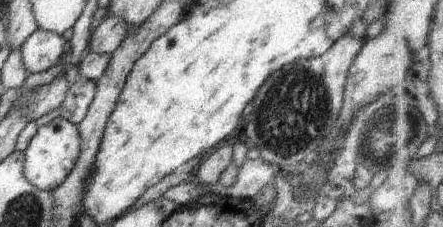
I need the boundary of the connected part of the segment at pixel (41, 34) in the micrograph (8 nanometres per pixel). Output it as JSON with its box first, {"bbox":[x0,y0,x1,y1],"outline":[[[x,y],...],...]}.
{"bbox":[20,28,67,74],"outline":[[[38,28],[20,48],[20,56],[24,68],[35,74],[58,65],[67,51],[67,37]]]}

